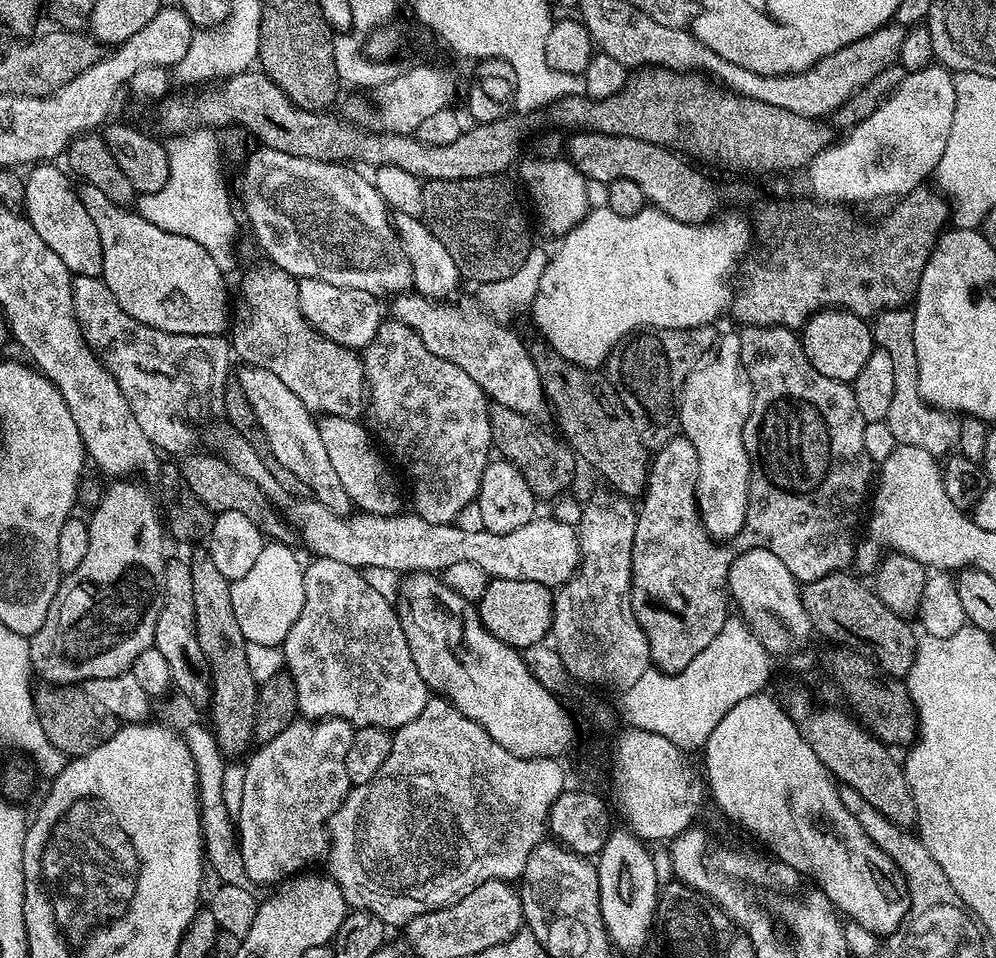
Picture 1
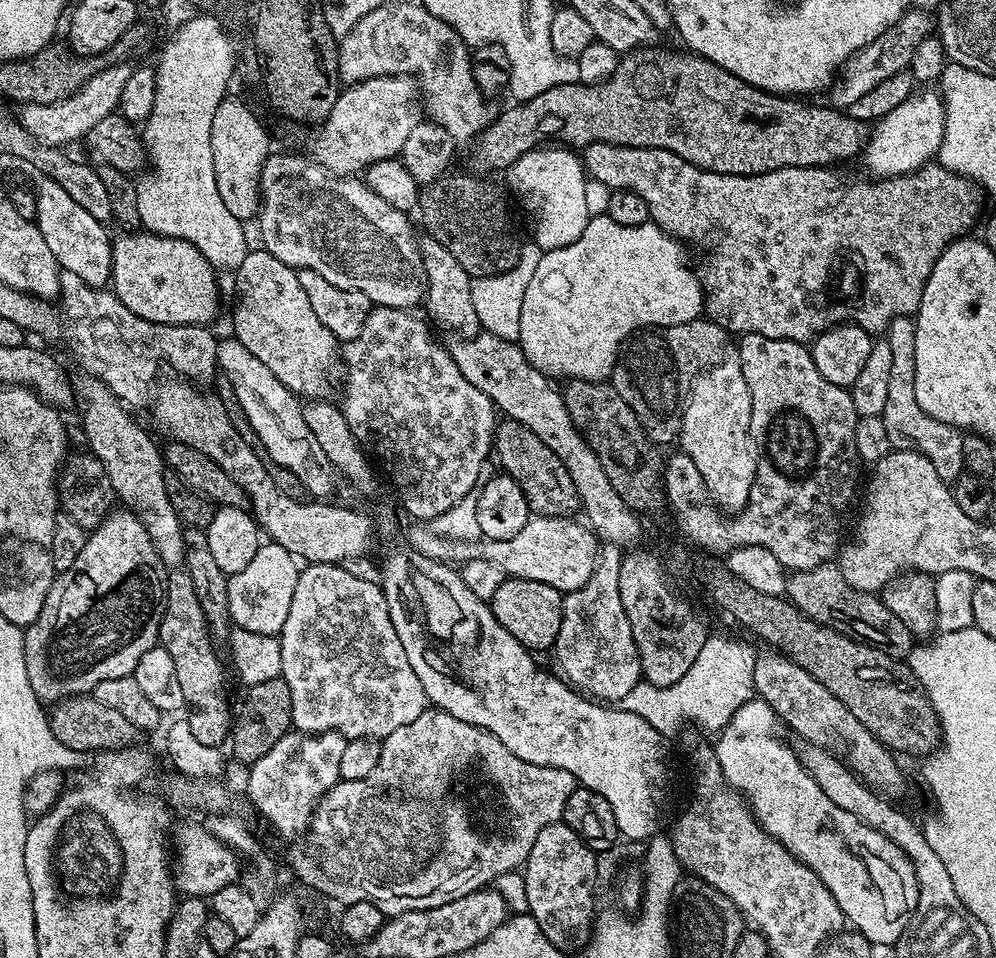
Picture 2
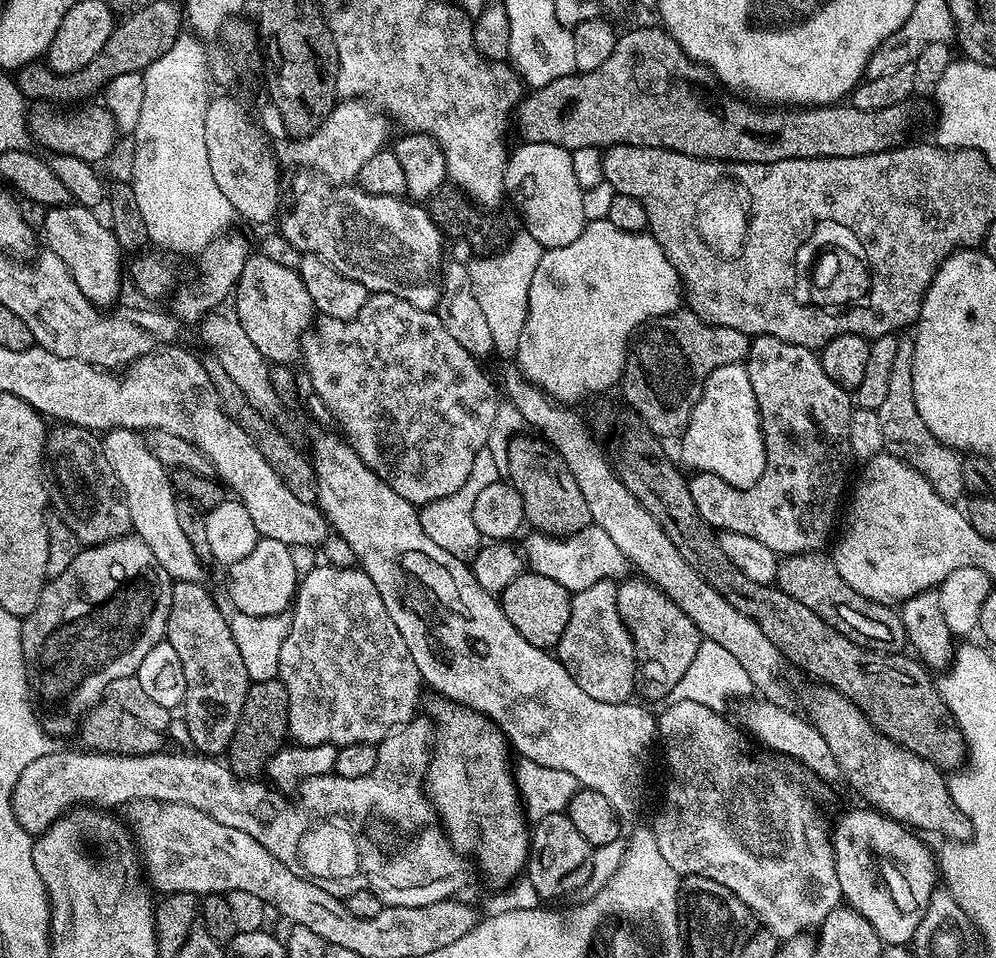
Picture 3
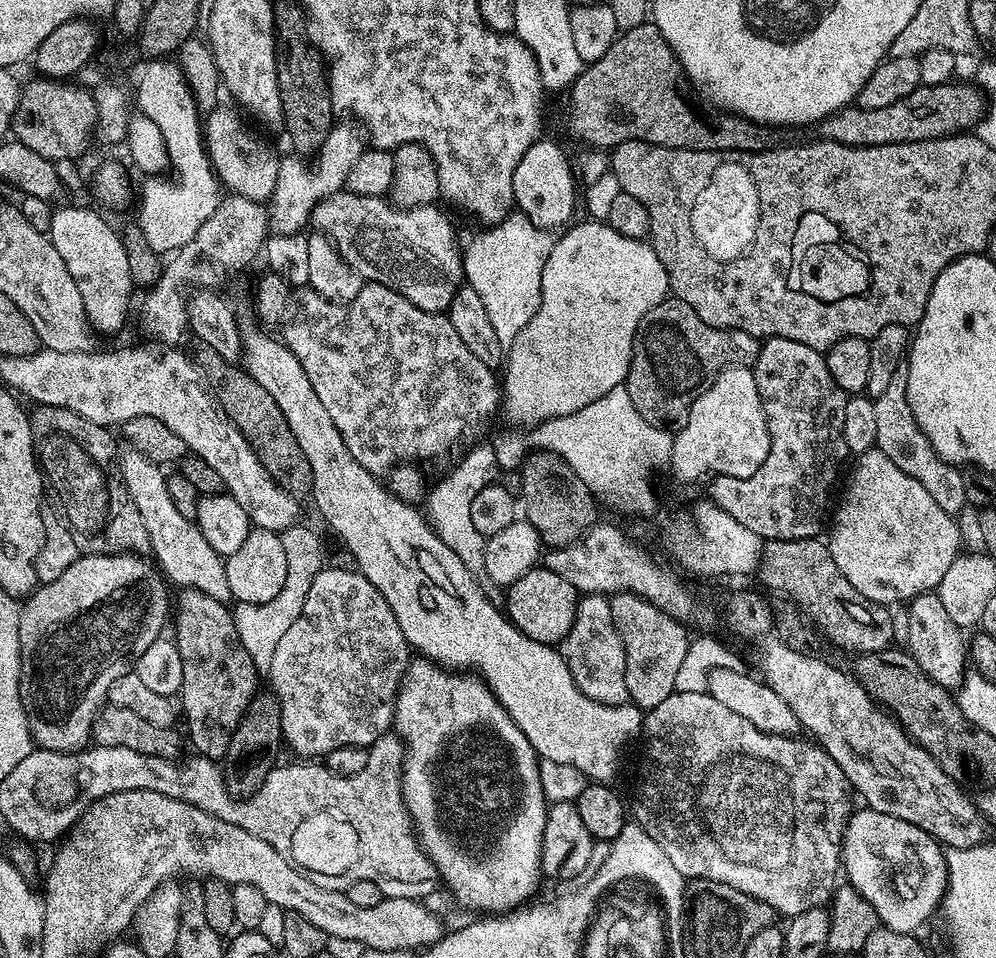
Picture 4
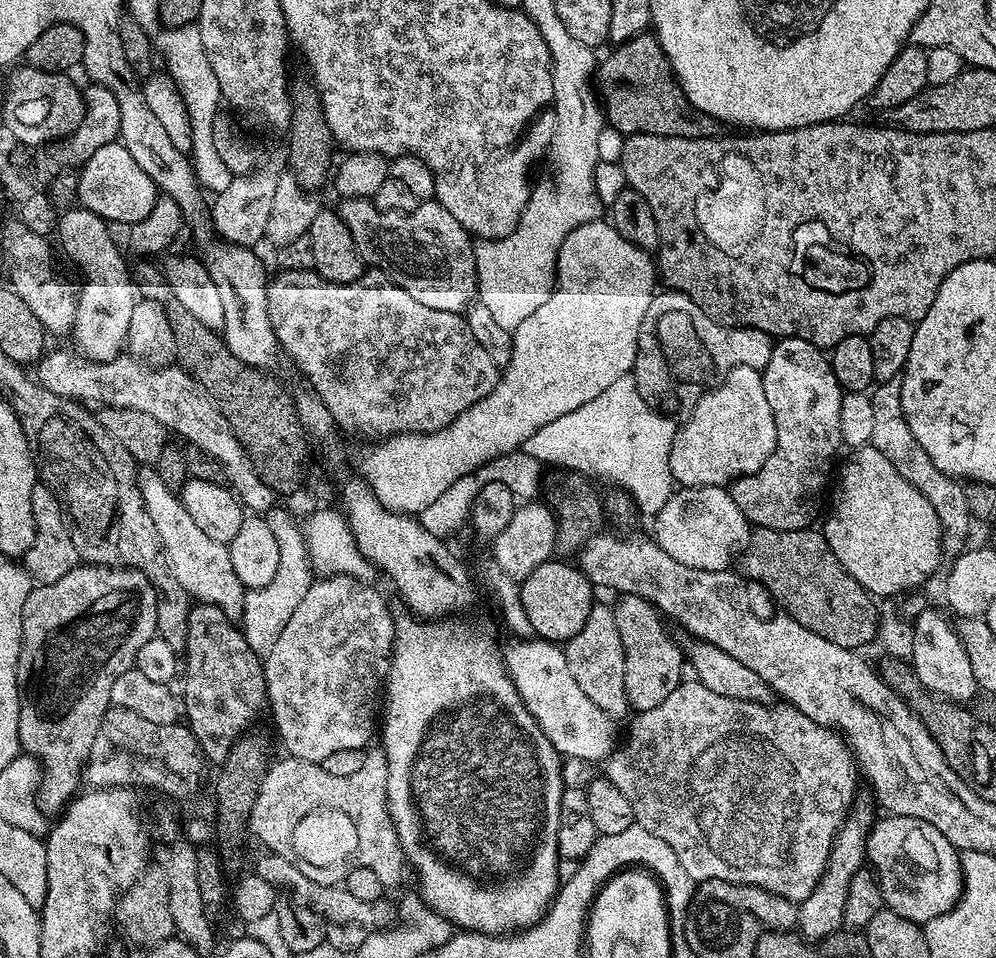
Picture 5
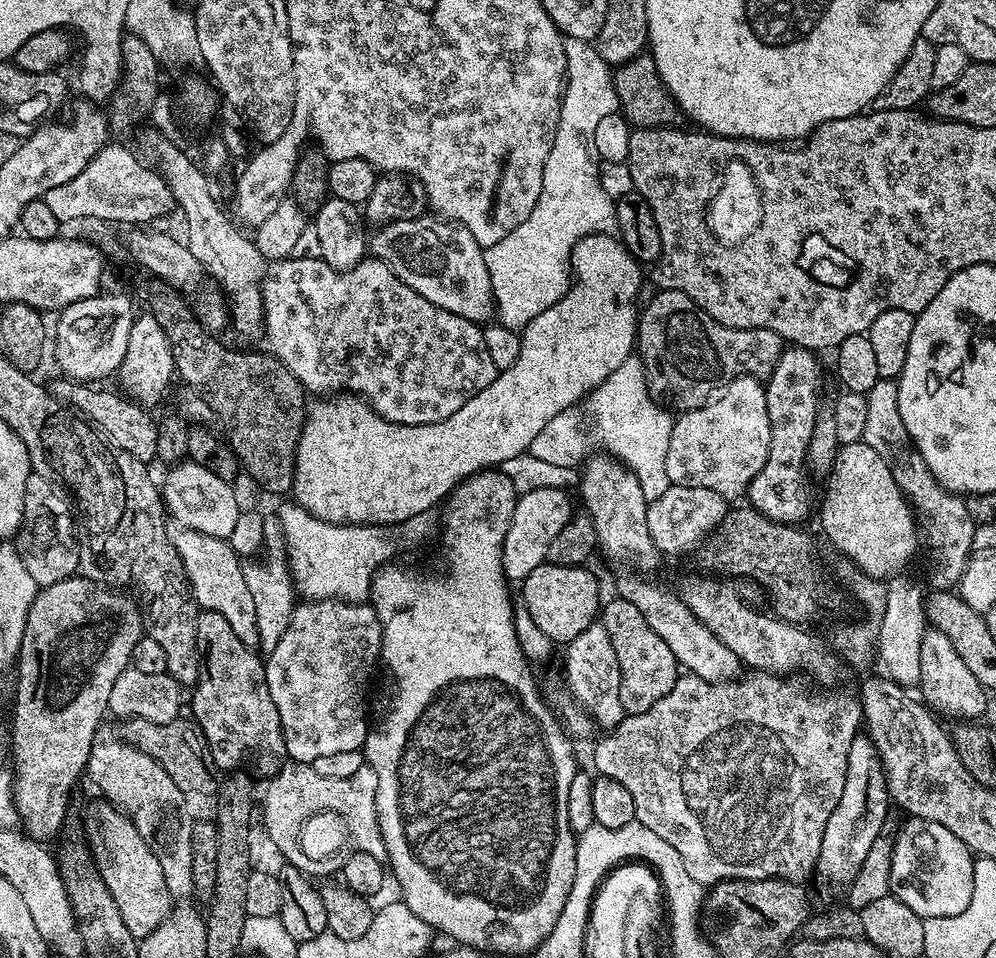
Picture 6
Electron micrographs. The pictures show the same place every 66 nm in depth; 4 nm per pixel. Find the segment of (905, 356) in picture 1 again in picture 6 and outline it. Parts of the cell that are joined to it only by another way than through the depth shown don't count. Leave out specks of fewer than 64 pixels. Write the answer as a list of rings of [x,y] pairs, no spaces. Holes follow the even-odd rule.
[[[881,379],[866,395],[866,434],[863,441],[874,446],[874,450],[878,450],[878,454],[888,461],[894,482],[898,482],[898,490],[902,490],[904,499],[922,521],[922,548],[928,551],[928,580],[933,584],[931,587],[936,590],[955,589],[974,551],[972,539],[977,527],[966,511],[966,499],[943,488],[938,478],[930,474],[926,458],[922,458],[920,451],[912,447],[910,434],[906,426],[902,426],[902,414],[898,414],[896,380]]]

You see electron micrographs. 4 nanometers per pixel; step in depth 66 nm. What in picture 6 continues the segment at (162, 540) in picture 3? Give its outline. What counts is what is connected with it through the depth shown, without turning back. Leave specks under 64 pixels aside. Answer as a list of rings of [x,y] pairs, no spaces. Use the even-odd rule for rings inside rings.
[[[175,522],[168,524],[168,537],[184,567],[184,577],[188,580],[193,600],[205,612],[222,614],[244,645],[255,649],[260,639],[258,616],[254,614],[254,594],[250,594],[250,586],[246,586],[244,564],[231,544],[227,540],[210,538],[210,534],[198,534],[198,530],[190,530]]]

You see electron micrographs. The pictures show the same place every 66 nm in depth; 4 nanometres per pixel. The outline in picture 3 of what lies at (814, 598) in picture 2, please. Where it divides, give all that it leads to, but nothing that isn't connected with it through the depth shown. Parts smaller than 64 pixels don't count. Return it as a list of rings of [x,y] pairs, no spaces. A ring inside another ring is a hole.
[[[818,551],[799,552],[783,557],[778,564],[778,584],[786,594],[798,598],[802,606],[810,606],[814,614],[846,634],[846,638],[850,638],[855,644],[863,644],[866,648],[881,652],[905,651],[908,633],[900,621],[899,611],[895,607],[881,604],[879,600],[871,600],[858,594],[858,590],[850,590],[842,574],[838,574],[831,555]]]

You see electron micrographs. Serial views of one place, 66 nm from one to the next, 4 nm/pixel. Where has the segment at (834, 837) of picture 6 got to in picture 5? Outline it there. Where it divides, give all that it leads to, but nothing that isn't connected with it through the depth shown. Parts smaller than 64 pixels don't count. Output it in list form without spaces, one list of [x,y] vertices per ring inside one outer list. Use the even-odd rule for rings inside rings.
[[[857,803],[844,818],[844,825],[836,831],[830,858],[824,867],[818,886],[798,904],[798,932],[805,941],[820,942],[832,932],[841,931],[844,922],[846,894],[854,874],[865,867],[868,855],[868,833],[874,823],[873,805]]]

